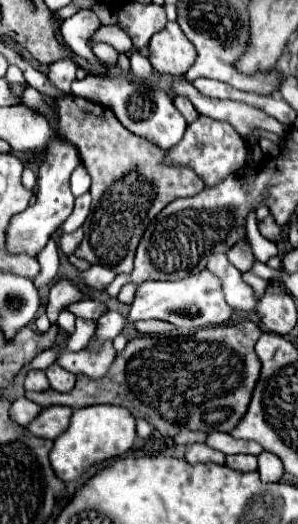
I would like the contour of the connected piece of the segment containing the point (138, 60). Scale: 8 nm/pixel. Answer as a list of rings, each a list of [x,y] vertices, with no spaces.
[[[134,51],[132,57],[130,57],[130,61],[132,61],[132,73],[138,79],[146,79],[146,77],[152,75],[152,65],[150,65],[150,61],[140,51]]]

